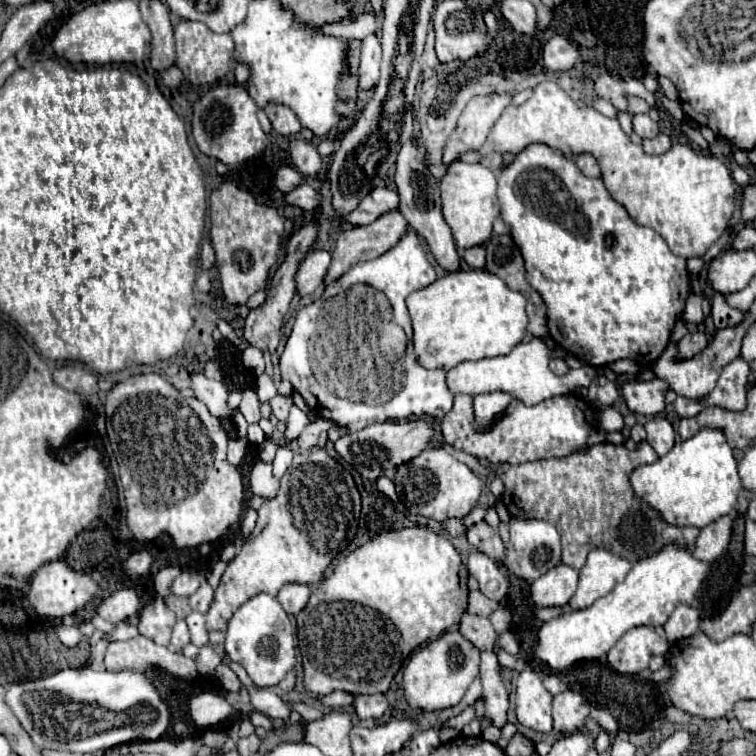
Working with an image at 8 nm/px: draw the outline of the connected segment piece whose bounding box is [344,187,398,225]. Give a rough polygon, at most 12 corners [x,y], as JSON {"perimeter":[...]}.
{"perimeter":[[376,187],[344,217],[352,225],[370,225],[398,207],[398,193]]}

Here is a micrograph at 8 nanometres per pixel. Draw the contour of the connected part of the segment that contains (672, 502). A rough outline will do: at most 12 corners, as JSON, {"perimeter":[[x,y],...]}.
{"perimeter":[[702,427],[634,491],[668,523],[698,529],[742,489],[724,431]]}

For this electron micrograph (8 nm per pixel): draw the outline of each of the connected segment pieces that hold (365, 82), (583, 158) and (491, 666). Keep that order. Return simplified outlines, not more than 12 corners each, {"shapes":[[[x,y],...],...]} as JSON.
{"shapes":[[[376,33],[362,41],[360,89],[380,77],[382,45]],[[580,153],[576,165],[586,177],[600,175],[598,161],[590,153]],[[482,651],[484,717],[502,729],[508,691],[498,657]]]}

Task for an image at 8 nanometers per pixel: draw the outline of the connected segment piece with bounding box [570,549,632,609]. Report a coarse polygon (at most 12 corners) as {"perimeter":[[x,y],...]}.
{"perimeter":[[592,549],[580,569],[572,609],[608,595],[632,563]]}

